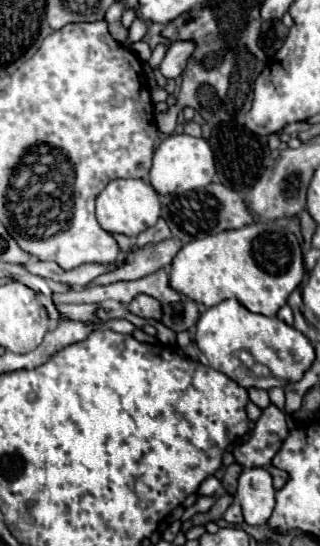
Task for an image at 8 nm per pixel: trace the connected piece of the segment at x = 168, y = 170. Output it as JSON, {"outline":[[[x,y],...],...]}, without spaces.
{"outline":[[[171,134],[155,150],[153,166],[151,166],[151,186],[159,194],[177,194],[177,192],[203,188],[211,184],[213,176],[215,176],[213,152],[203,138],[195,138],[187,134]]]}

